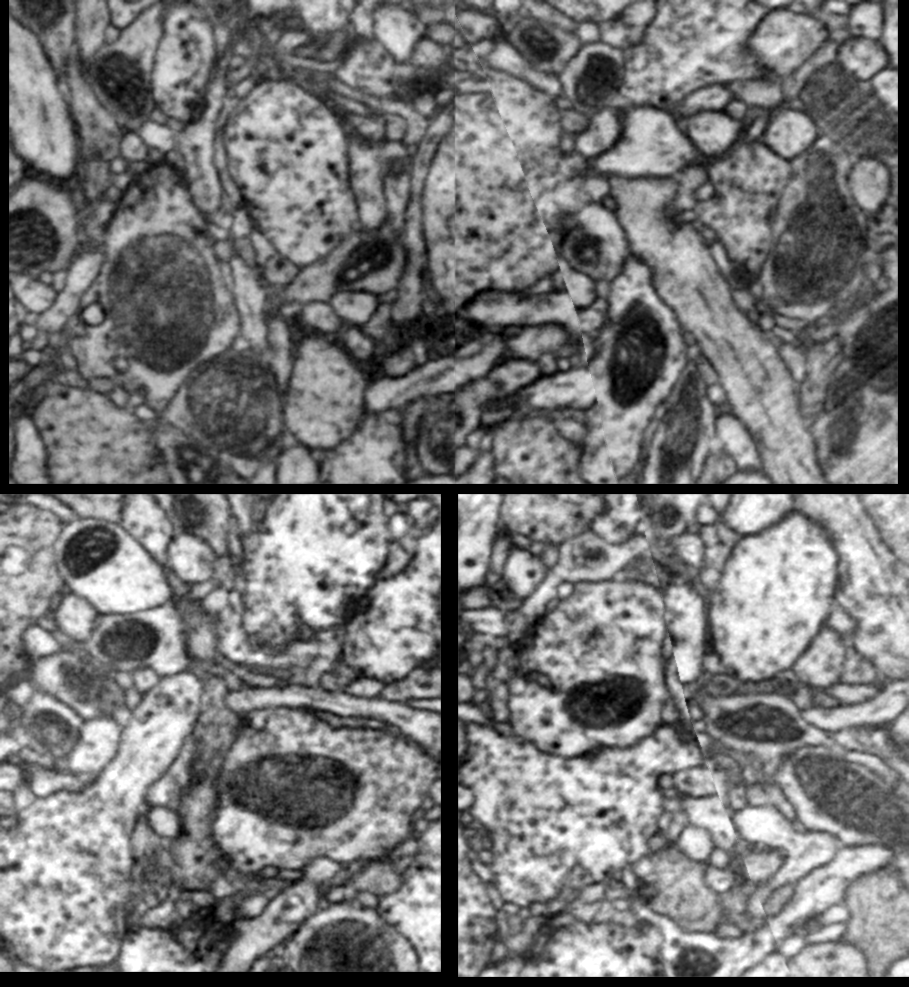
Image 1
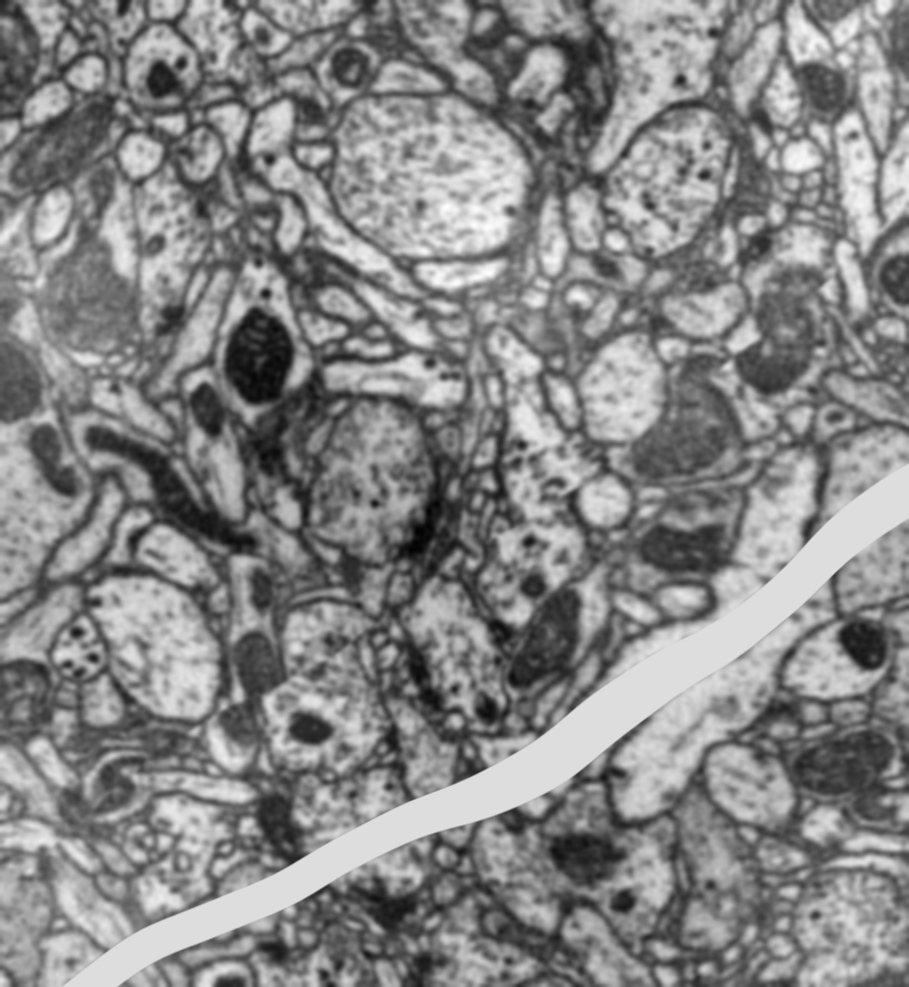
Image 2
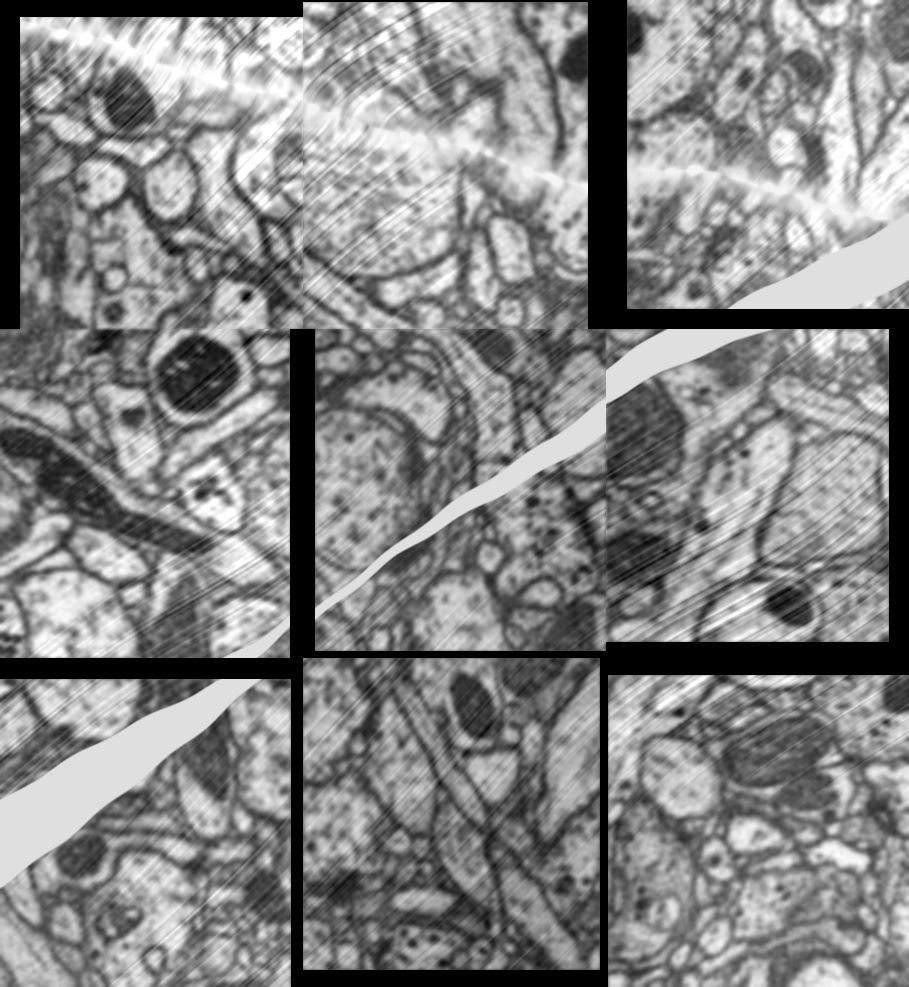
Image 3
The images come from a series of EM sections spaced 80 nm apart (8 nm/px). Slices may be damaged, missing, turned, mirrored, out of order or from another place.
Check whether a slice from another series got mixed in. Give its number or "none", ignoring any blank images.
none

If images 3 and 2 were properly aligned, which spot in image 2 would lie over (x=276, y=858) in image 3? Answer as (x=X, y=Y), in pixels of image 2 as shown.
(x=302, y=801)

